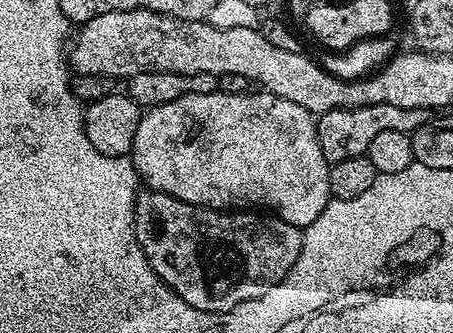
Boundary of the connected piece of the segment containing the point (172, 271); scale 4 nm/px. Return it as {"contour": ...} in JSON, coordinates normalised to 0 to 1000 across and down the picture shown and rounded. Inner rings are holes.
{"contour":[[[325,565],[311,568],[300,589],[296,625],[296,685],[305,733],[331,781],[331,805],[380,874],[415,919],[455,937],[490,937],[596,877],[649,805],[649,781],[667,757],[671,718],[664,682],[631,673],[631,661],[592,637],[497,637],[457,619],[411,613],[366,577]]]}

